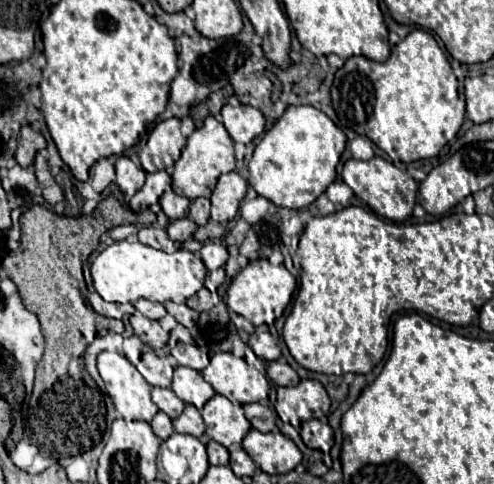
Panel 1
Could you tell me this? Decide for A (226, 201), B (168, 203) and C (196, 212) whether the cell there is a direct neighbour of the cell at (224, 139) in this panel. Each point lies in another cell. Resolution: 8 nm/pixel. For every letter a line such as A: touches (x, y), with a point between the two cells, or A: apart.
A: touches (217, 181)
B: touches (179, 194)
C: touches (200, 196)

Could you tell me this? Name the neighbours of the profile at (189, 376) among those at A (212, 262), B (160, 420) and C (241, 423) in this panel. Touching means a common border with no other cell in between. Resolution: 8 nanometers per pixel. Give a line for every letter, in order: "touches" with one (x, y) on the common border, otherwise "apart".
A: apart
B: apart
C: touches (207, 401)

